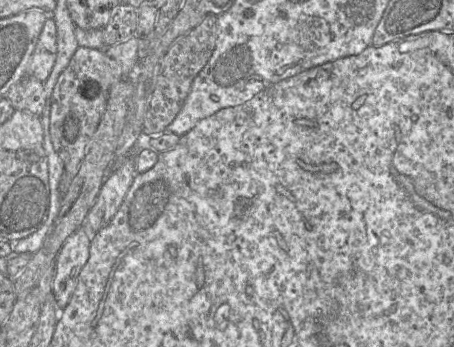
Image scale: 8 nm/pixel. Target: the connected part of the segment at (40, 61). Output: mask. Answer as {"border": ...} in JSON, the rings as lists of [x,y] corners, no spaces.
{"border":[[[53,18],[44,23],[37,45],[31,57],[27,76],[32,76],[41,82],[49,77],[57,57],[57,28]]]}

